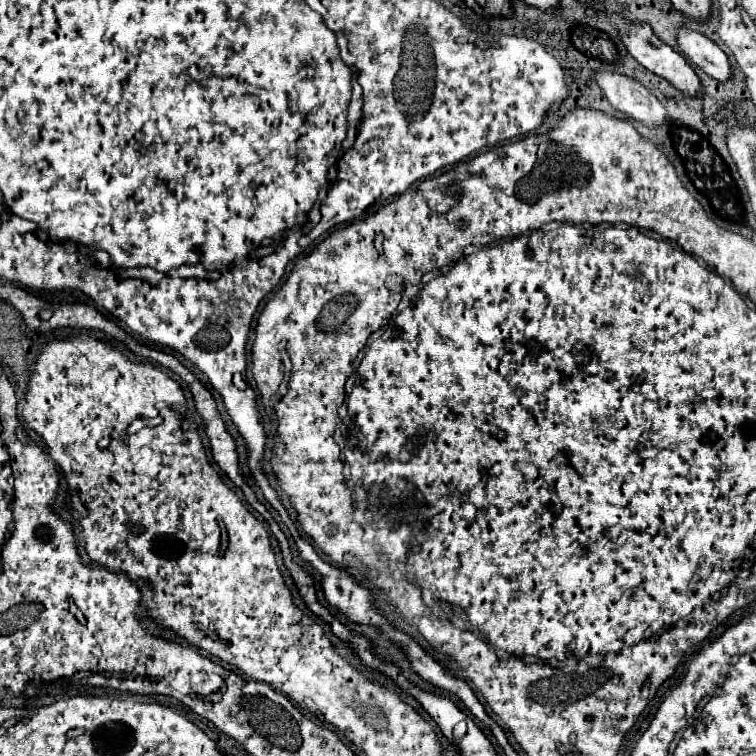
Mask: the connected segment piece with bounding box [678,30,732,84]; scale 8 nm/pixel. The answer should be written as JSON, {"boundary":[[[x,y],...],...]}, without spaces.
{"boundary":[[[690,30],[678,32],[678,44],[682,52],[710,78],[714,78],[720,84],[726,84],[732,80],[732,70],[728,56],[706,36]]]}

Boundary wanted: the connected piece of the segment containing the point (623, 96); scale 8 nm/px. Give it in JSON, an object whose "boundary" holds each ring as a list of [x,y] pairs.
{"boundary":[[[606,70],[596,72],[594,78],[598,86],[604,90],[608,102],[618,112],[626,114],[632,120],[642,122],[648,128],[656,128],[666,122],[664,106],[640,82],[616,72],[606,72]]]}

